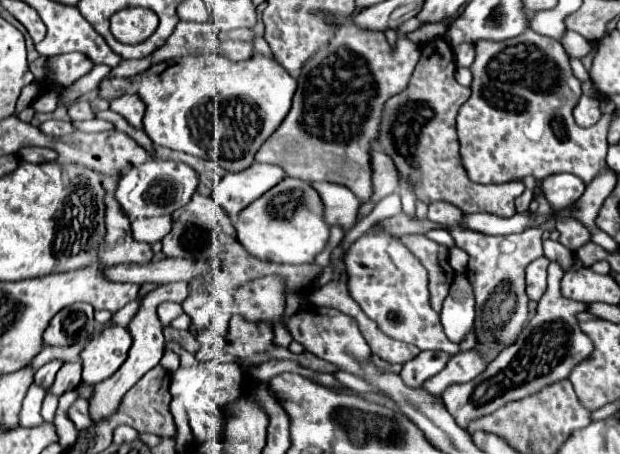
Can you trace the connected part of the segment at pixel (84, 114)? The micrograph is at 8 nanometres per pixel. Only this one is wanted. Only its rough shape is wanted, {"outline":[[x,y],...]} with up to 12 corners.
{"outline":[[88,102],[68,106],[72,120],[90,120],[94,112]]}

